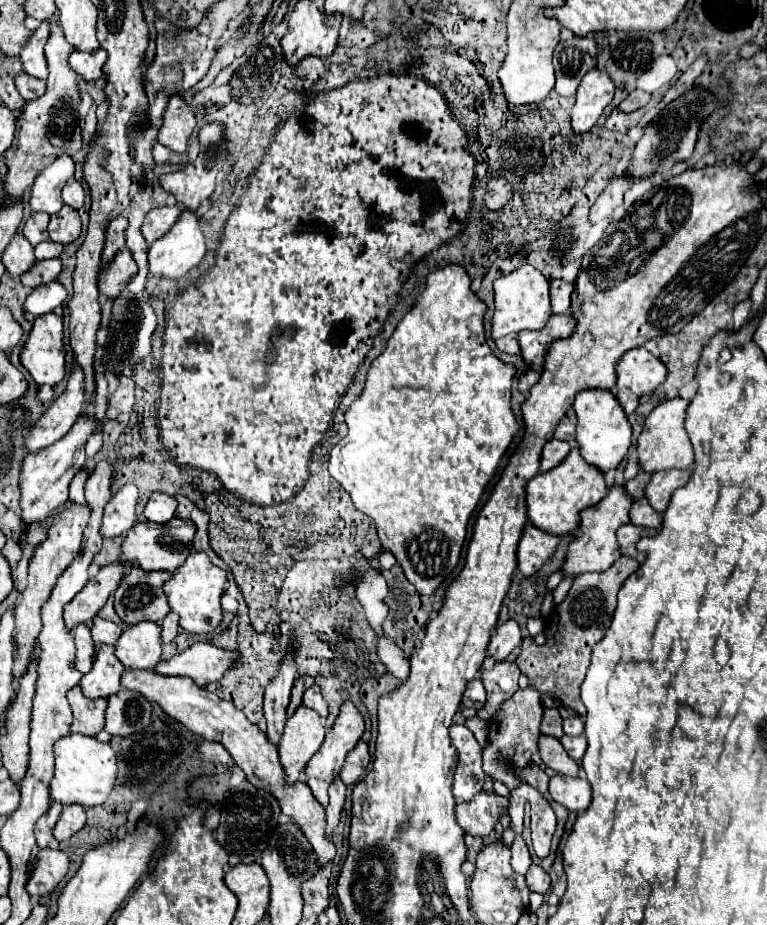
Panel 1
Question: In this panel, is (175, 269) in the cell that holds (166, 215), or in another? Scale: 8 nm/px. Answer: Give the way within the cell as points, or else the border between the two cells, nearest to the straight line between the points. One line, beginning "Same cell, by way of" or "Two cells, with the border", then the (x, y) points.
Two cells, with the border (149, 245), (169, 232), (177, 218), (181, 216), (182, 209)

